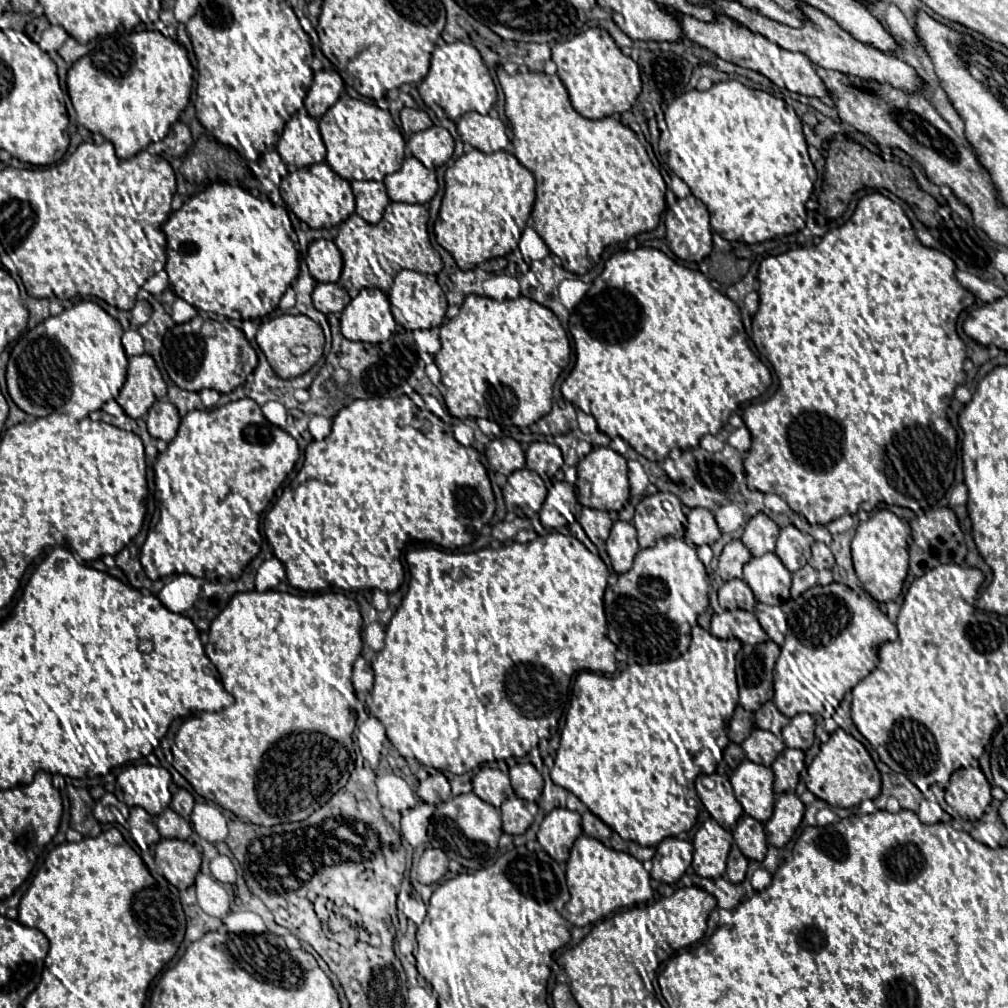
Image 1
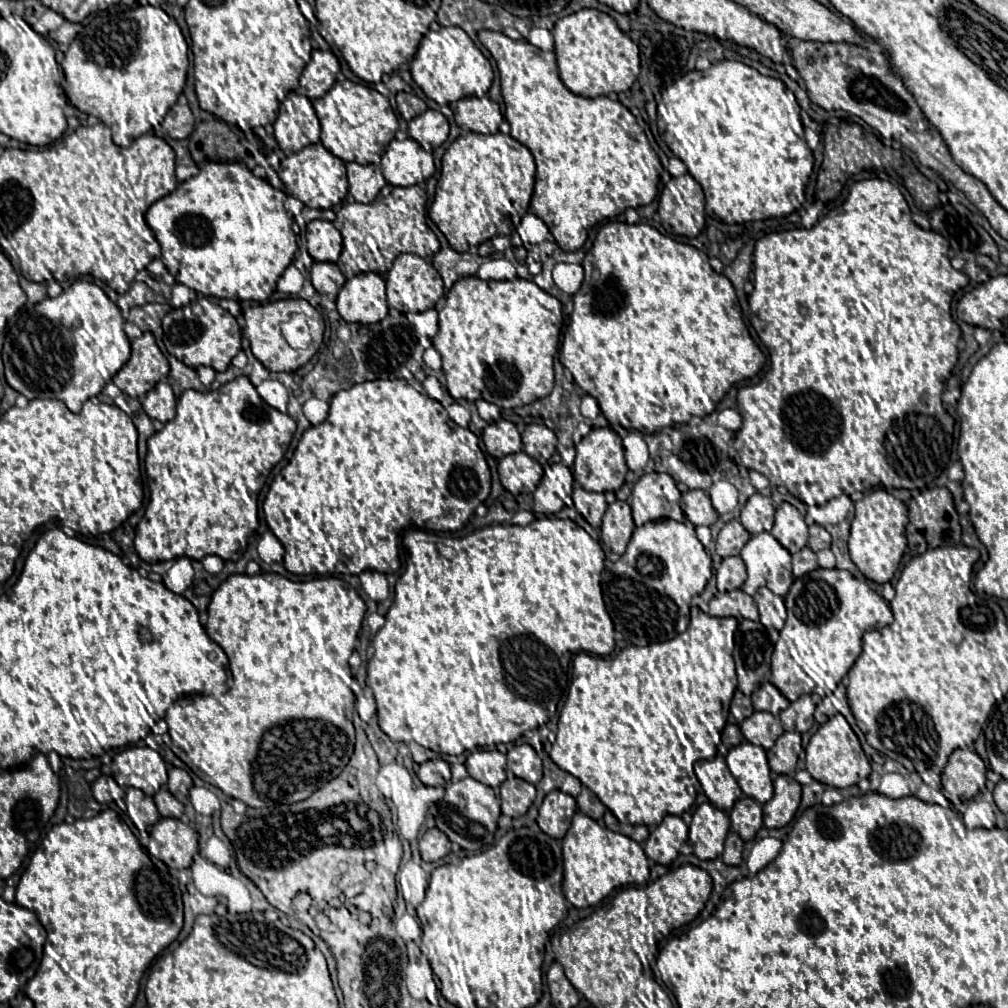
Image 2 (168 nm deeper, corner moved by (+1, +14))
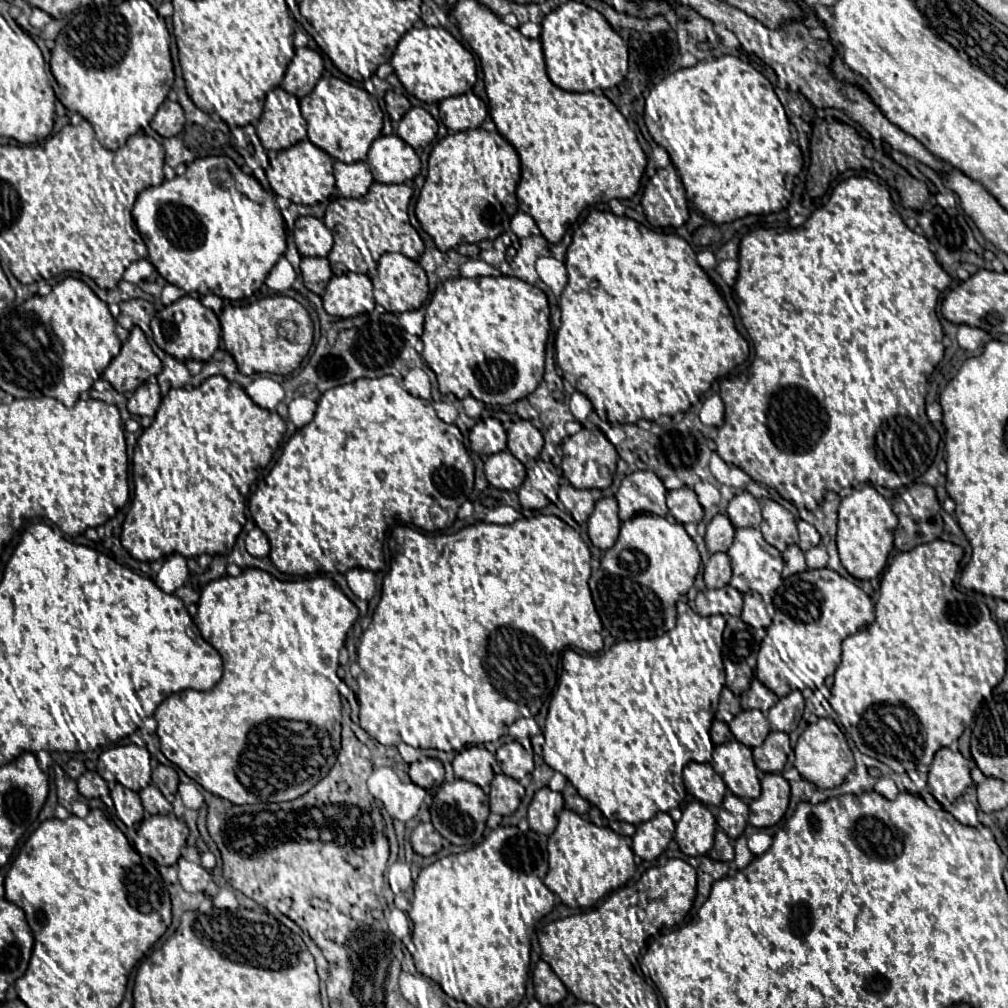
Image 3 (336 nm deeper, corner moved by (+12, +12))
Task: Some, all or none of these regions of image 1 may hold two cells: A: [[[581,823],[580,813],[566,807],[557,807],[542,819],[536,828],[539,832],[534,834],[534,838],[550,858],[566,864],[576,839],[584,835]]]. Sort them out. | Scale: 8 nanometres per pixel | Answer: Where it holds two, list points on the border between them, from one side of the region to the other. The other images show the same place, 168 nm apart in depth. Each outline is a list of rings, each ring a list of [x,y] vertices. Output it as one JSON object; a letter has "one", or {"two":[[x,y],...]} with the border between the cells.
{"A":"one"}

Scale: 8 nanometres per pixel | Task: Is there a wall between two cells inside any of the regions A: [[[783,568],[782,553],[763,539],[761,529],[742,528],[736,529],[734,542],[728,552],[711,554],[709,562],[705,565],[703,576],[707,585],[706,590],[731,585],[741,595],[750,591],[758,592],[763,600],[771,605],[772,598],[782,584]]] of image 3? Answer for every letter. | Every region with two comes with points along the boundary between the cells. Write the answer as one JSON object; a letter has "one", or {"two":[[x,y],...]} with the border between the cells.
{"A":{"two":[[727,553],[731,566],[729,584]]}}

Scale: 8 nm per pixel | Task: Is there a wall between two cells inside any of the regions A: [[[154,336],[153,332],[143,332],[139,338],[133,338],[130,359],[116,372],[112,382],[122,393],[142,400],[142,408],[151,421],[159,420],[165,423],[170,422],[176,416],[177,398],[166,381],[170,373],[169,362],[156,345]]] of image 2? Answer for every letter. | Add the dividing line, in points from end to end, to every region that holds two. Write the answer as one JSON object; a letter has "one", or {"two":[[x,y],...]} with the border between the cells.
{"A":{"two":[[165,380],[158,381],[142,399]]}}

